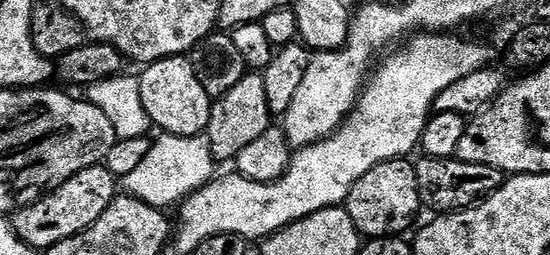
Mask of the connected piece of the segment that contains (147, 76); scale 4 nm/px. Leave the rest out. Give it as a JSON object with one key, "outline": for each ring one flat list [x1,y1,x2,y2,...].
{"outline":[[187,56,164,57,147,66,145,73,139,74,142,101,150,115,153,126,169,137,198,137,207,130,214,104,203,76]]}

